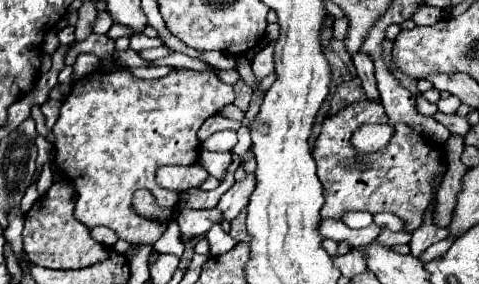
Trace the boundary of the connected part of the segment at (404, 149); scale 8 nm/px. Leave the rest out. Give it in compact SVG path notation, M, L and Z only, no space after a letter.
M357 101L343 107L339 113L325 117L321 123L321 133L311 151L325 191L321 219L339 221L349 211L369 211L373 215L387 211L405 219L407 231L413 231L413 227L421 223L425 207L429 207L431 179L443 173L439 163L439 145L435 147L429 141L425 143L425 139L415 131L409 131L405 123L397 123L389 145L377 153L366 154L360 163L357 153L349 145L349 137L363 123L387 123L383 107L369 101Z

